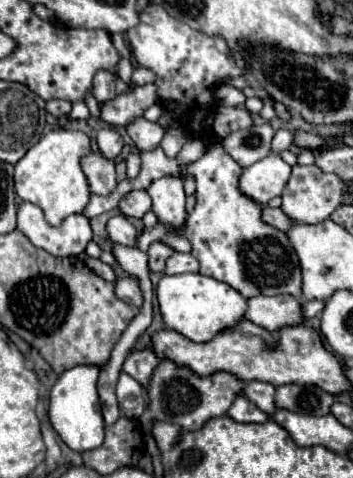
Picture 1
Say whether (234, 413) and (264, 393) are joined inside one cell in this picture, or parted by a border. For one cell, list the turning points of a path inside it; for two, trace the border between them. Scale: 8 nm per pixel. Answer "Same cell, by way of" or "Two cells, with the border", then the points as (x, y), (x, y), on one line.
Two cells, with the border (238, 396), (246, 397), (252, 404), (256, 405), (256, 408), (269, 415)

